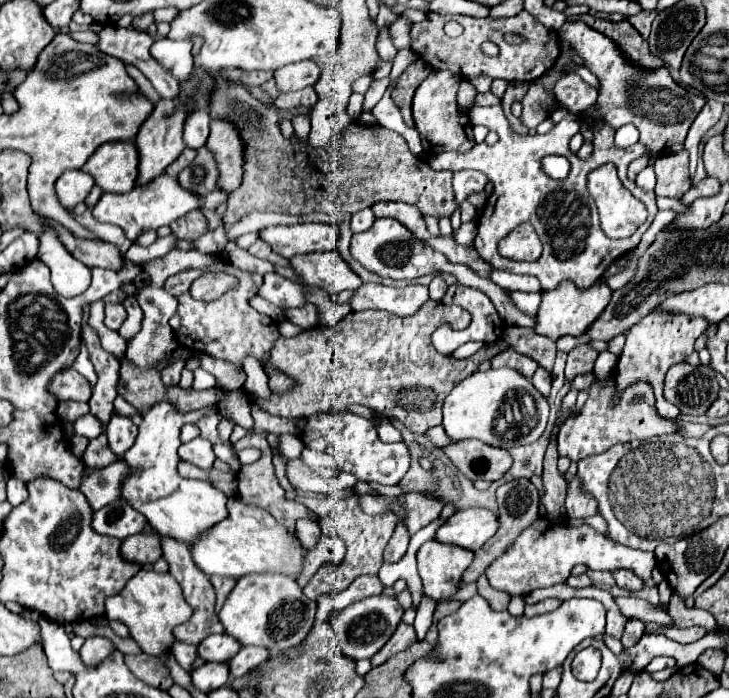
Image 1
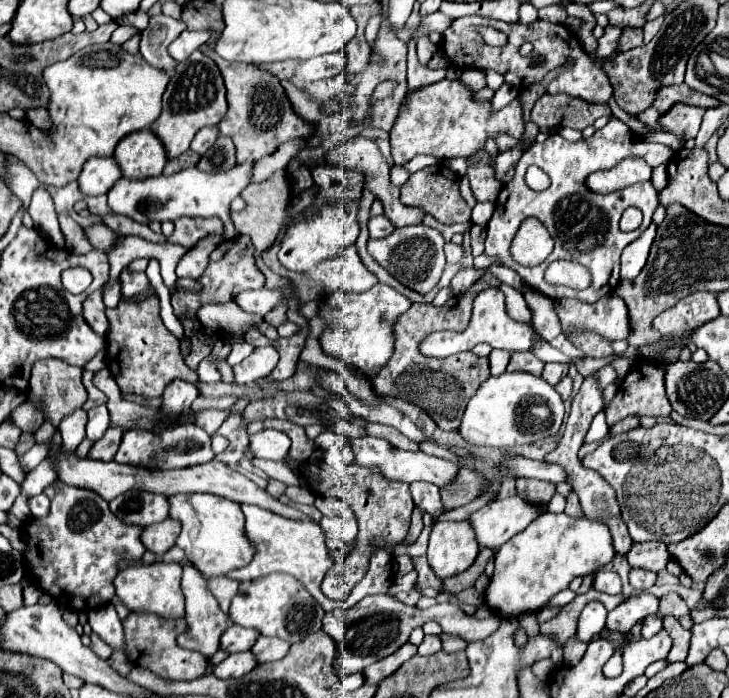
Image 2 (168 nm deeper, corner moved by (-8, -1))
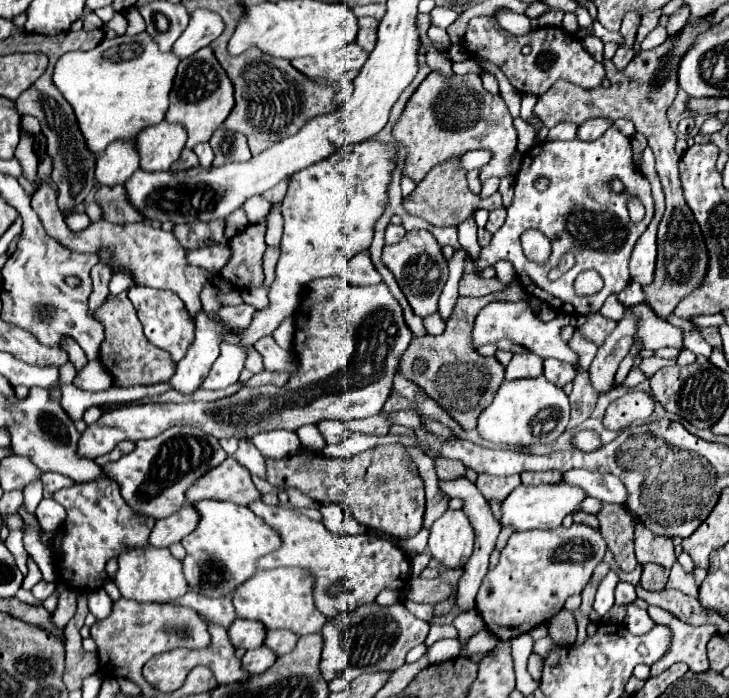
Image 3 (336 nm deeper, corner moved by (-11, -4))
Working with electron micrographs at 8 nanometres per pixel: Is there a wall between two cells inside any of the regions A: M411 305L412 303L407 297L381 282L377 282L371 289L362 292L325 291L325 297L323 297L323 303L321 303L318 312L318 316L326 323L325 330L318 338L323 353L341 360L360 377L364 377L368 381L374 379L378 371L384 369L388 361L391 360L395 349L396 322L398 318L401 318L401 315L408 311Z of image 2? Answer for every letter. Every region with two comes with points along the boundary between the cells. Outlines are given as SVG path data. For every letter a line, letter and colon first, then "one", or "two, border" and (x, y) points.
A: one

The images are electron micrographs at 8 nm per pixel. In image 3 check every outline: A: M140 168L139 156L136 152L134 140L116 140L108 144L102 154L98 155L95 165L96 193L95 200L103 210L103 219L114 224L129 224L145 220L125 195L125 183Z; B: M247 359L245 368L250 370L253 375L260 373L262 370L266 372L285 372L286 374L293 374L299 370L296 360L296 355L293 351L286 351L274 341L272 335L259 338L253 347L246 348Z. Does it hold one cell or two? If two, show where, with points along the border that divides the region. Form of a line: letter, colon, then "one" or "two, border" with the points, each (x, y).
A: two, border (97, 184), (100, 183), (108, 186), (124, 185)
B: two, border (253, 346), (261, 356), (263, 369)

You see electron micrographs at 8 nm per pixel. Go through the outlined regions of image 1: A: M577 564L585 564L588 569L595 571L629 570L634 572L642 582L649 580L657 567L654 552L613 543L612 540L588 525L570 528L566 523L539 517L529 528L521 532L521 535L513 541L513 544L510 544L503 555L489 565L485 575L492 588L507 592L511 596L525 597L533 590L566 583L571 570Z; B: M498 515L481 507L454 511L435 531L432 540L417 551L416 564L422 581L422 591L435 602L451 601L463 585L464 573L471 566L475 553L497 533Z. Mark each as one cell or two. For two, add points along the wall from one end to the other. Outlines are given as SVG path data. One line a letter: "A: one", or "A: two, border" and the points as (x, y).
A: one
B: two, border (432, 539), (441, 543), (465, 547), (473, 552)

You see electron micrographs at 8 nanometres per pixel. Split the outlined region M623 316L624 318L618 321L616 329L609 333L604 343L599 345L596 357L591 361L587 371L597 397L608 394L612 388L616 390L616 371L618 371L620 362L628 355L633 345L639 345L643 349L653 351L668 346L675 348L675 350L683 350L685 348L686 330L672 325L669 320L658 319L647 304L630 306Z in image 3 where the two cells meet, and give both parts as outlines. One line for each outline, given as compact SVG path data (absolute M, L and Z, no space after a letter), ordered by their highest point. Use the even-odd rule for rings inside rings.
M636 304L628 310L636 317L633 345L653 351L668 346L675 350L685 348L686 330L672 325L669 320L658 319L647 304Z
M626 310L623 316L616 329L599 345L596 357L591 361L587 371L597 397L608 394L612 388L616 390L616 371L633 347L636 317L630 310Z

